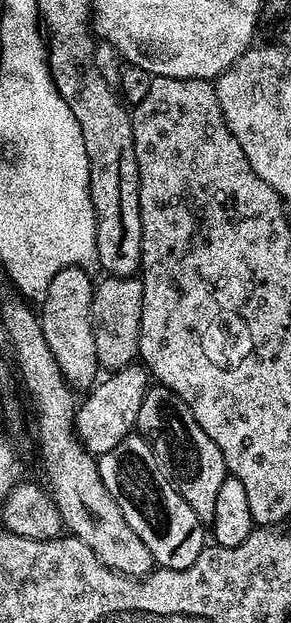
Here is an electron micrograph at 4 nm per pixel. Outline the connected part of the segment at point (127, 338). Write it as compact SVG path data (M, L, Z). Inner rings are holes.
M108 275L102 276L102 281L98 280L93 287L93 330L95 331L95 355L97 356L98 366L105 371L120 371L128 369L134 364L135 358L138 356L137 341L139 331L141 330L141 300L143 299L143 287L140 280L136 276L131 277L111 277Z

